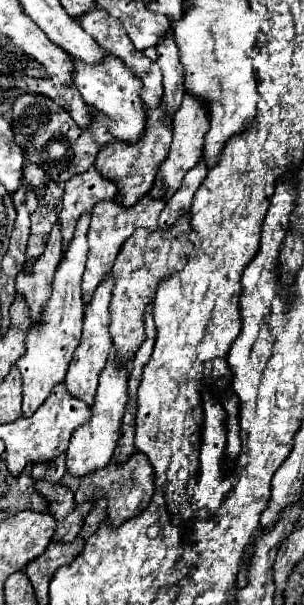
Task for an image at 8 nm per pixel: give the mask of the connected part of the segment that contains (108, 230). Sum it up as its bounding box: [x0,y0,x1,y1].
[83,196,165,300]

